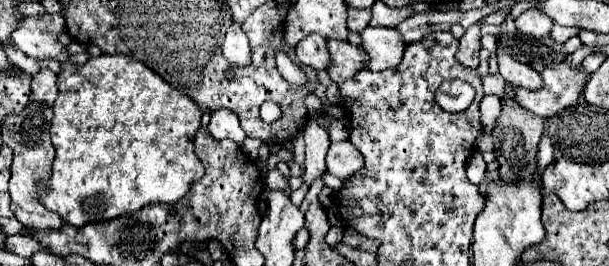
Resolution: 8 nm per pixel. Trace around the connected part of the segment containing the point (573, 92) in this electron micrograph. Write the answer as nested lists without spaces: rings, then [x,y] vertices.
[[[562,60],[542,70],[544,86],[540,90],[532,92],[524,88],[516,88],[514,100],[524,110],[542,118],[550,118],[560,110],[574,106],[582,98],[586,76],[588,74],[582,68],[582,64],[574,68],[570,60]]]

